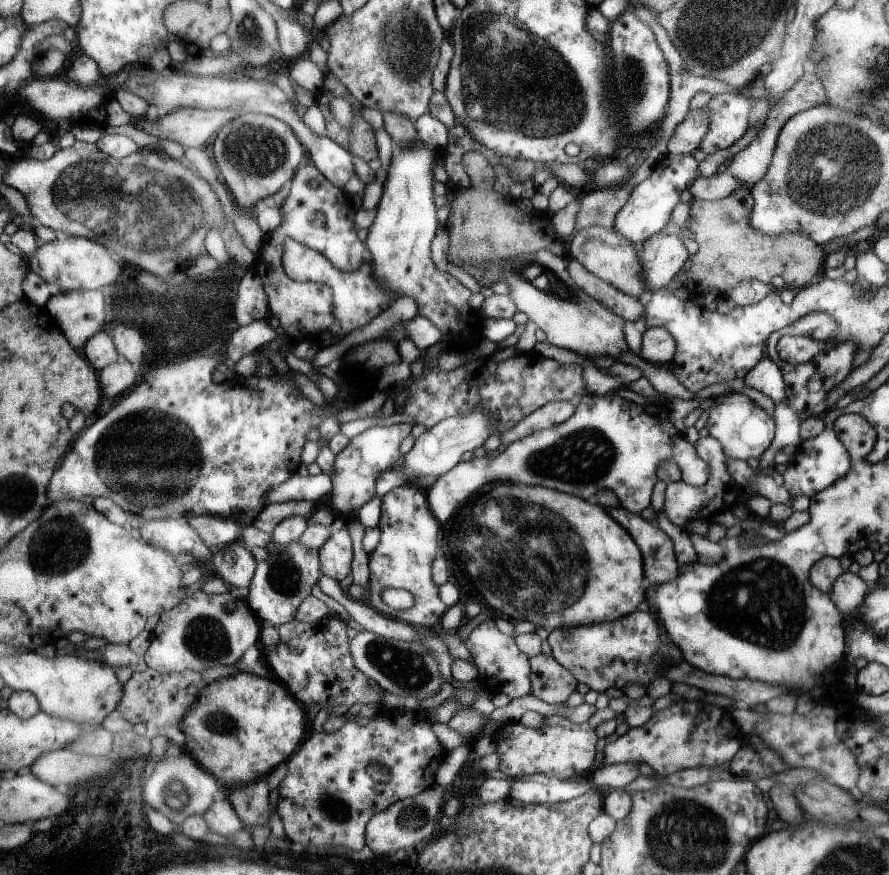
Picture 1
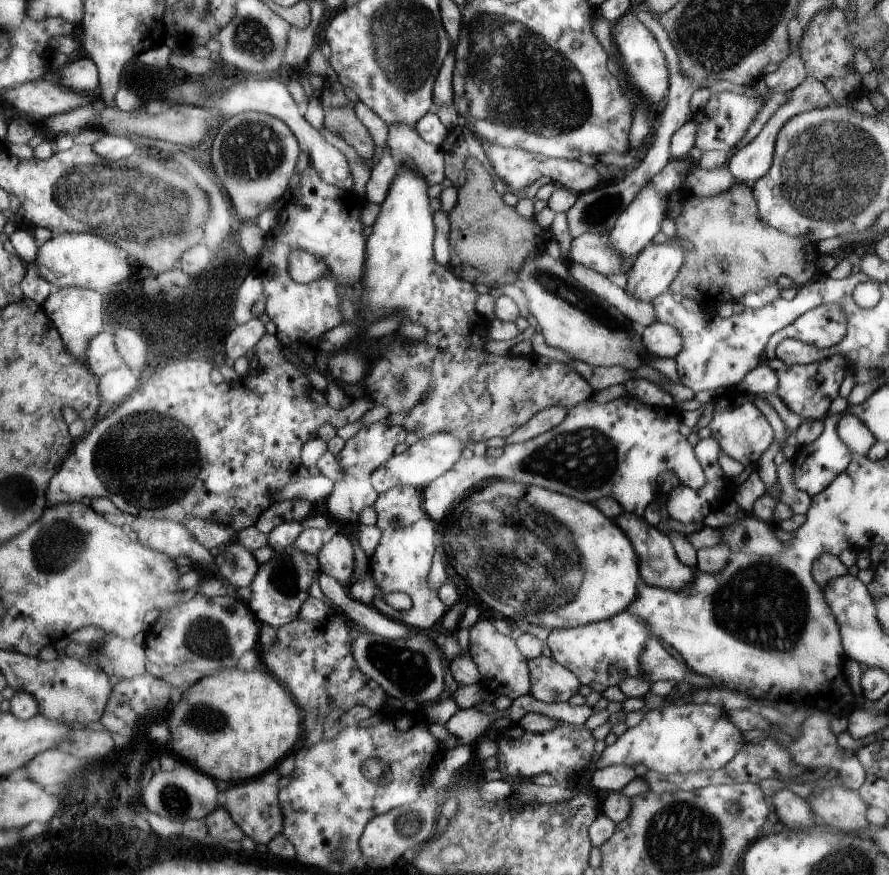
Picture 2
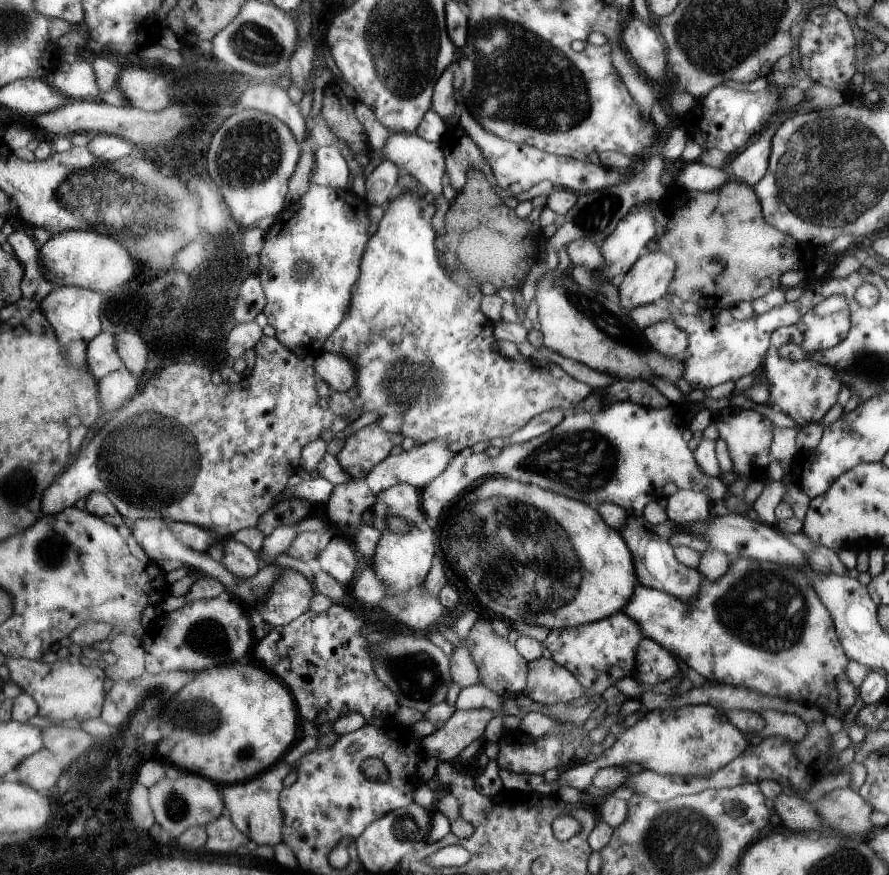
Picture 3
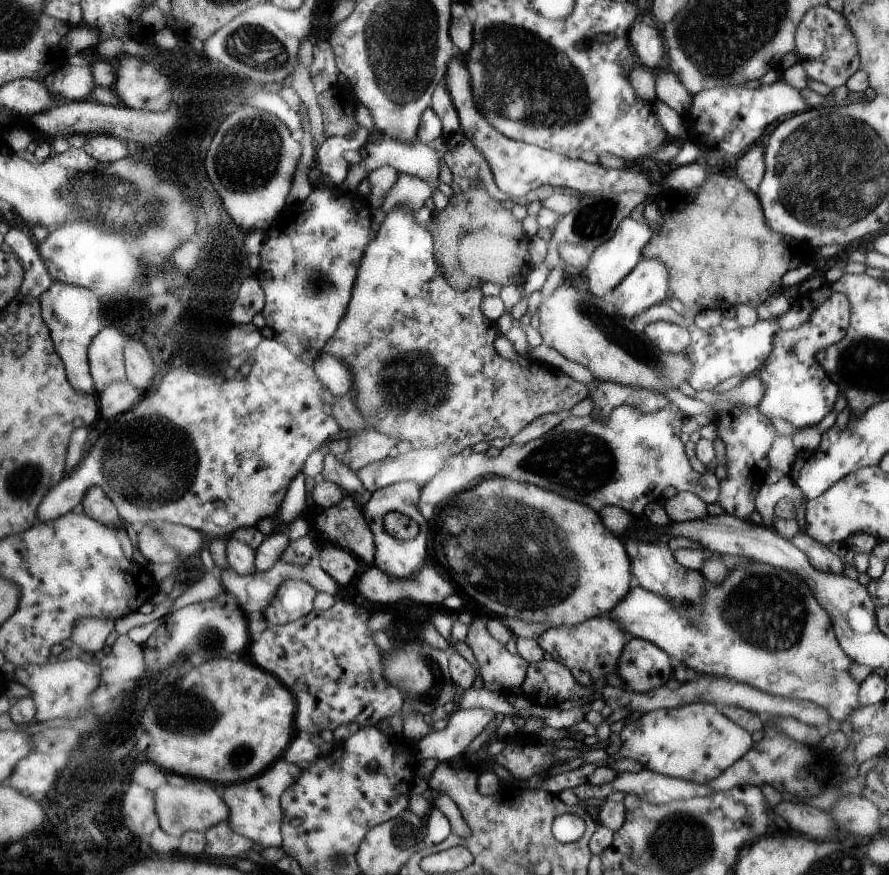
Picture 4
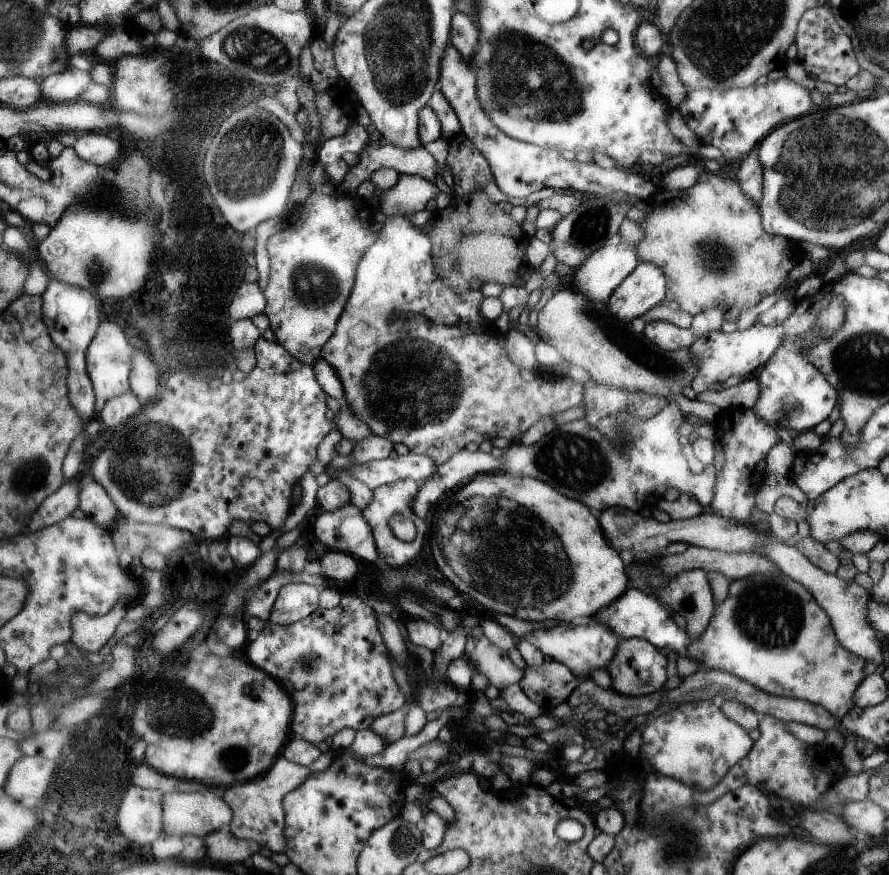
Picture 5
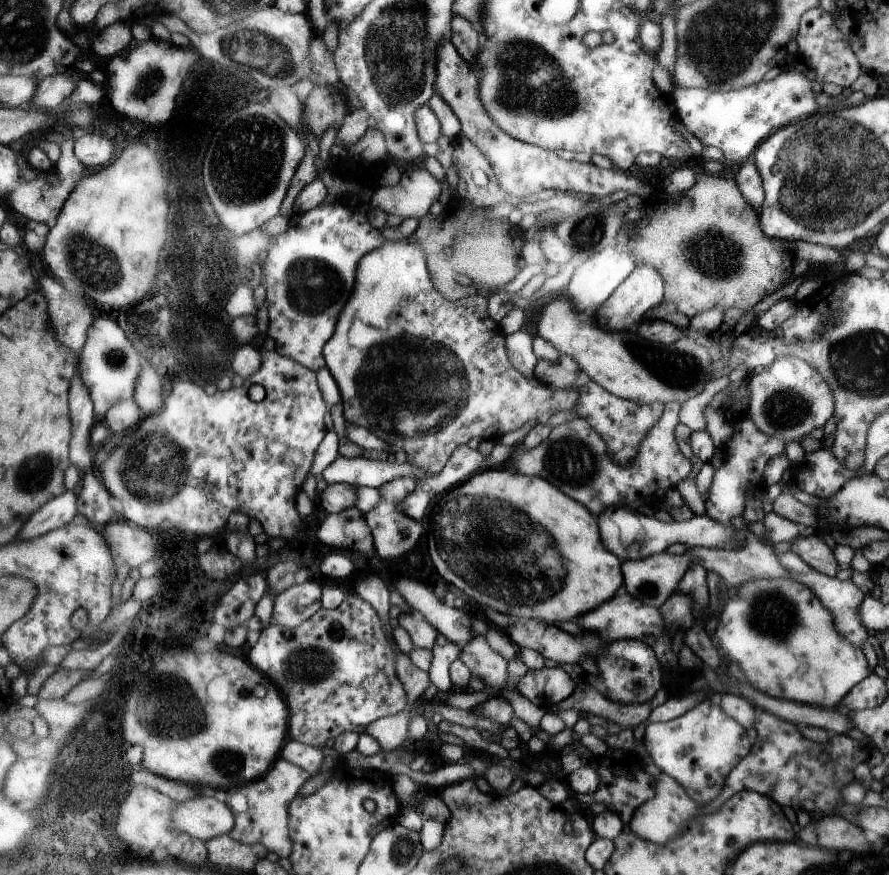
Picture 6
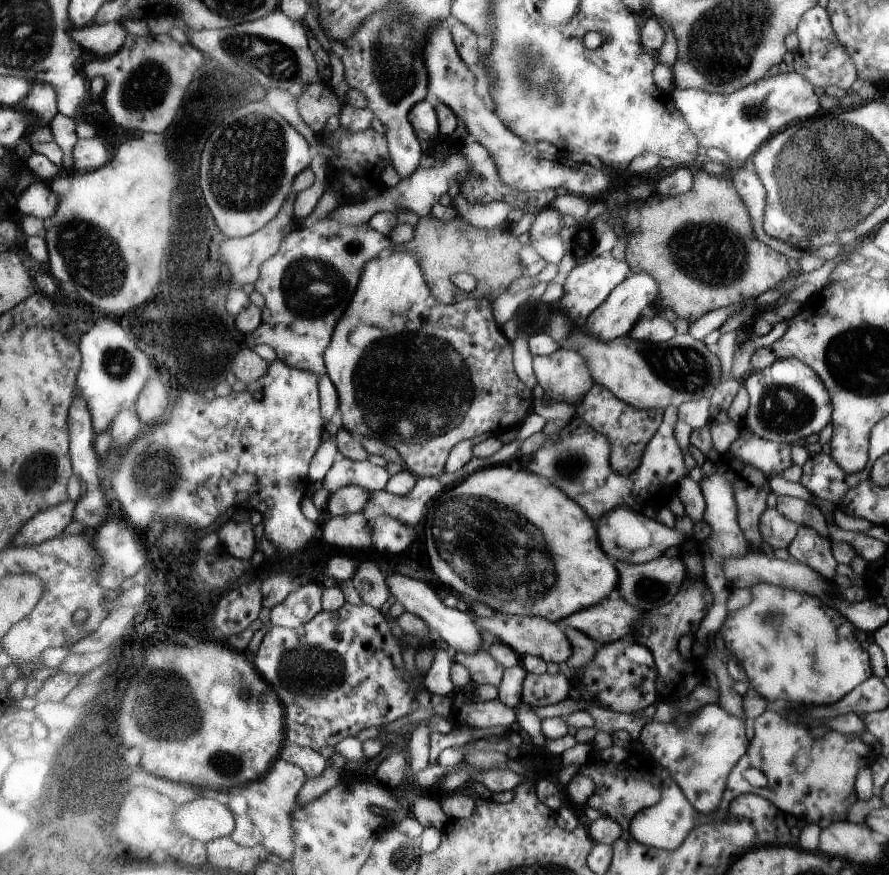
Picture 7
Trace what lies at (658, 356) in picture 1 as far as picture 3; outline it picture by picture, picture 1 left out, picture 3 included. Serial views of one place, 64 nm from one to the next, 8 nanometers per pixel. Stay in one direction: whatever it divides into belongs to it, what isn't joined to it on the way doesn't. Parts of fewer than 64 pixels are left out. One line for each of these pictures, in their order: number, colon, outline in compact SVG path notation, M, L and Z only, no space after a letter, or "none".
2: M653 322L641 334L641 348L653 358L675 358L681 352L681 334L673 326Z
3: M673 322L651 324L643 330L643 334L651 348L669 360L677 360L679 354L689 346L685 330L677 328Z

